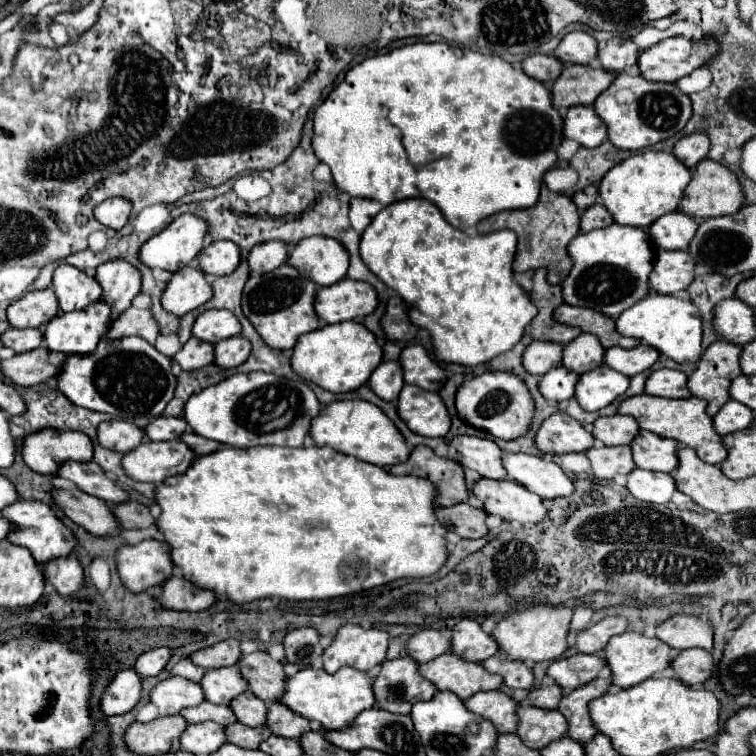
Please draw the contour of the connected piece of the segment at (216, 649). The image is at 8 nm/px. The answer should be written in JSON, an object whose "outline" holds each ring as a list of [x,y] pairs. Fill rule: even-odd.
{"outline":[[[227,638],[227,640],[221,640],[219,644],[193,652],[189,660],[201,668],[223,668],[223,666],[237,664],[239,656],[241,656],[239,642],[235,638]]]}

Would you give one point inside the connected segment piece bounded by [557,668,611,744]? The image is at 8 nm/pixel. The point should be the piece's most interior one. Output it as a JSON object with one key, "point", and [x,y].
{"point":[573,706]}

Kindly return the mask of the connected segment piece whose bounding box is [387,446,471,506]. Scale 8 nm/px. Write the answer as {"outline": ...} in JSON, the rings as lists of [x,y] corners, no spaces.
{"outline":[[[415,446],[409,460],[397,466],[389,466],[387,472],[391,474],[409,474],[409,476],[421,476],[431,480],[437,486],[437,506],[455,506],[459,502],[465,502],[471,492],[465,484],[463,466],[459,462],[451,462],[449,458],[441,458],[433,452],[429,452],[429,446]]]}

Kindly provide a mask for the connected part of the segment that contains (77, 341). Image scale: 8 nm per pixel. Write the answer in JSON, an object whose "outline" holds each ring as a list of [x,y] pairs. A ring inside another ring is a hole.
{"outline":[[[97,300],[87,310],[73,310],[55,316],[45,326],[45,346],[63,354],[89,354],[95,350],[95,328],[105,336],[111,328],[111,304]]]}

